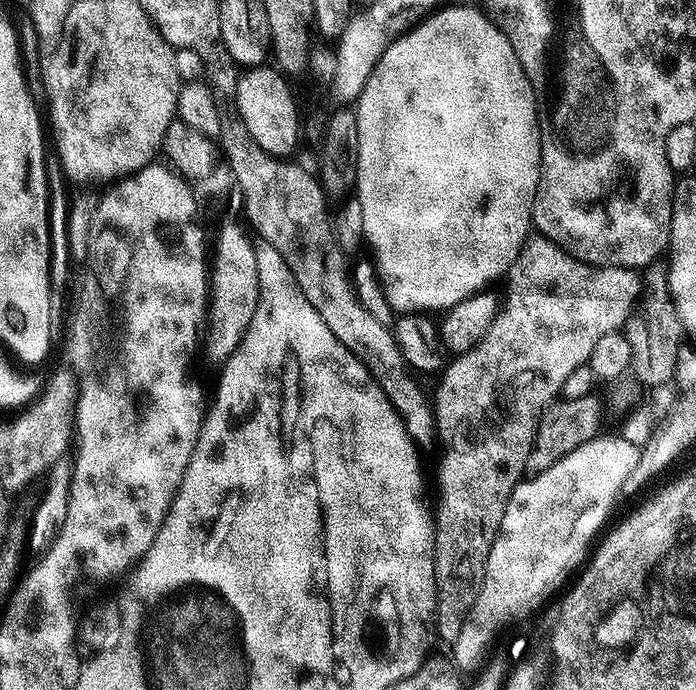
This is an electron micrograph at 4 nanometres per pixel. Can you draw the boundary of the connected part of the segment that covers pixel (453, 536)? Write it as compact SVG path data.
M539 234L529 235L522 246L522 250L518 250L518 258L514 258L514 262L508 267L506 277L508 285L504 288L504 296L502 292L502 299L499 301L494 322L490 322L484 337L469 352L459 353L449 362L448 369L446 369L446 364L443 371L439 373L439 376L441 375L440 385L436 388L436 400L434 396L434 415L436 417L438 445L440 444L440 452L444 457L436 464L436 508L434 504L436 545L434 546L434 566L436 567L436 607L439 615L441 617L444 615L446 623L453 624L453 626L463 624L464 617L474 606L474 602L482 590L490 546L494 542L496 531L500 529L502 514L506 514L506 502L510 502L510 494L514 490L514 486L519 484L525 475L526 458L532 449L541 414L549 404L553 403L563 393L566 378L570 378L570 374L574 374L574 370L587 365L593 342L598 338L603 338L606 334L623 329L628 320L628 315L632 313L632 309L636 307L636 301L640 298L641 279L641 273L637 269L587 264L578 258L574 258L569 252L562 250L545 236Z

